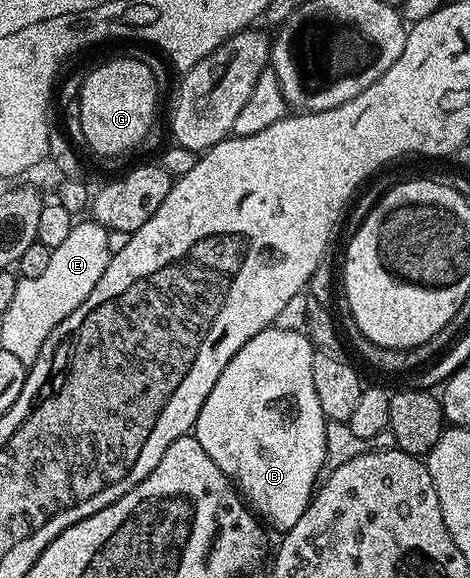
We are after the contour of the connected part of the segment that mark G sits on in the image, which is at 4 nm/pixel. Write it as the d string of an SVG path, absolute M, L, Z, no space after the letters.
M130 56L110 60L92 69L76 95L80 102L85 147L98 156L118 156L121 152L132 151L149 134L160 99L152 70L148 70L145 59L133 60Z

